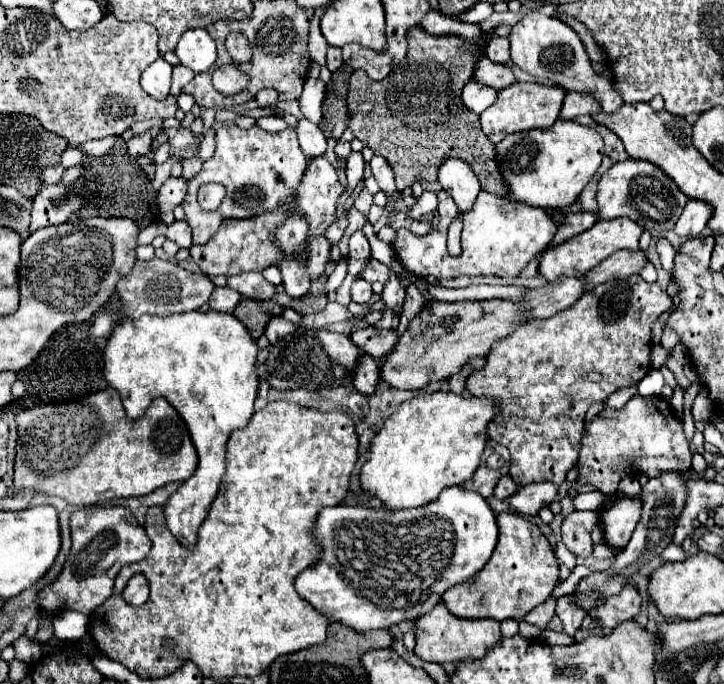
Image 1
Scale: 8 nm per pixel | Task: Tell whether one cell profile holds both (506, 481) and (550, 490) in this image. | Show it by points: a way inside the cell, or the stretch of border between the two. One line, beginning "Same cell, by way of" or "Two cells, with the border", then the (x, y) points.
Two cells, with the border (506, 500), (508, 497), (513, 496), (513, 494), (517, 492), (519, 486)

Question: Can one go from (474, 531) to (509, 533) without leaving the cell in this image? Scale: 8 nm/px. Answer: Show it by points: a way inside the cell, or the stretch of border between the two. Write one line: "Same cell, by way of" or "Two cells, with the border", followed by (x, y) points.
Two cells, with the border (441, 602), (442, 595), (448, 589), (460, 583), (473, 580), (486, 566), (490, 557), (492, 557), (499, 537), (497, 515)

